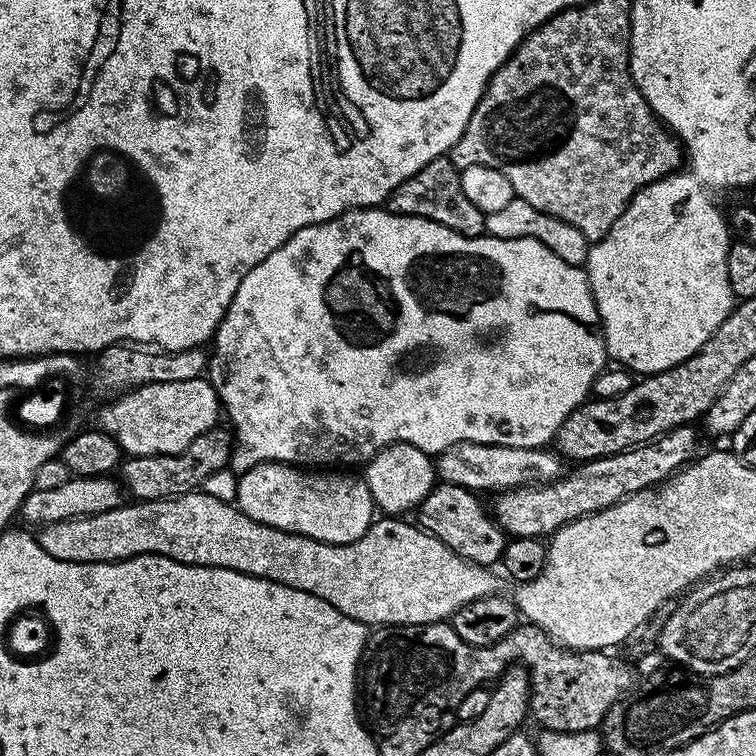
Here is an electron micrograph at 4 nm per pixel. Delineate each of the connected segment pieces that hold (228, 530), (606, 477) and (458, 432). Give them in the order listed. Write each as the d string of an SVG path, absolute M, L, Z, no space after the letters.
M197 490L169 500L125 502L119 508L106 510L106 514L45 524L39 529L38 539L42 550L46 550L50 558L58 558L62 562L109 564L135 556L165 556L183 564L225 568L247 576L266 578L294 590L306 590L365 626L438 624L447 621L459 608L497 591L496 580L489 569L463 560L423 528L415 523L407 524L407 519L380 518L384 520L377 519L366 530L366 534L354 542L327 544L302 534L254 522L235 503L228 501L227 504L204 491L208 490Z
M684 424L681 428L662 434L650 444L631 448L622 454L581 463L573 467L576 469L569 476L568 473L561 475L560 479L552 480L549 484L529 484L497 492L493 499L496 501L491 501L490 504L491 511L509 537L551 537L563 524L606 510L622 502L627 496L669 480L681 468L691 464L701 451L700 440L694 429L692 424Z
M373 206L352 208L340 216L335 216L333 220L327 220L321 224L311 224L298 230L287 242L278 246L278 250L274 250L274 254L270 254L270 258L262 258L262 262L258 262L258 266L254 266L254 270L250 270L250 274L246 274L246 278L242 278L242 282L230 302L227 314L222 318L220 325L216 327L206 376L207 379L211 380L226 416L232 419L234 447L230 461L231 471L243 474L254 466L265 462L293 466L344 466L340 464L363 466L368 461L373 460L383 448L391 444L413 444L418 446L418 450L429 454L439 454L450 446L466 442L493 444L494 446L518 446L519 448L543 448L555 441L562 422L566 422L570 413L577 411L584 399L589 399L594 382L600 377L601 372L605 371L609 360L608 347L604 341L604 330L600 326L600 315L592 297L592 288L588 285L588 273L581 265L562 262L562 258L558 258L558 254L554 254L554 250L542 246L542 242L538 242L534 238L494 238L487 234L478 238L466 238L433 220L427 220L421 216L400 216L397 212L388 211L387 207Z

